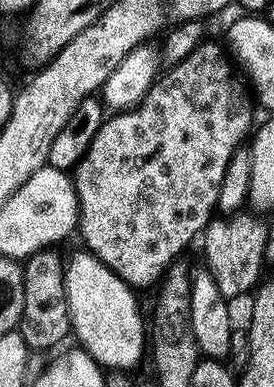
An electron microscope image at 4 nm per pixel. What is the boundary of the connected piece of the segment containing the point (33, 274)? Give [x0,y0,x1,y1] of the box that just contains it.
[19,248,71,351]

